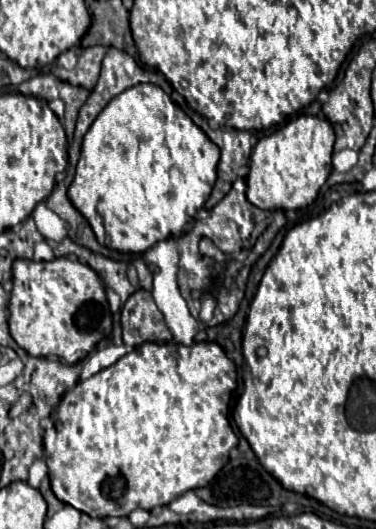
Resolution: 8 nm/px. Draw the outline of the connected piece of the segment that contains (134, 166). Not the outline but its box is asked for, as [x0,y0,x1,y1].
[69,83,219,253]

